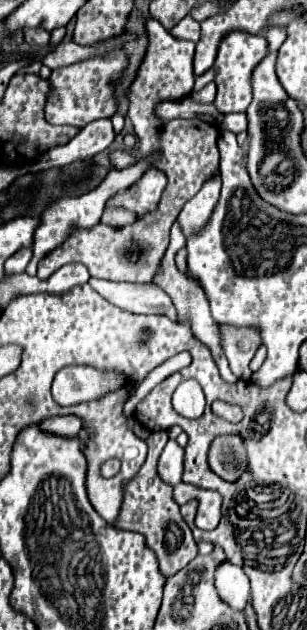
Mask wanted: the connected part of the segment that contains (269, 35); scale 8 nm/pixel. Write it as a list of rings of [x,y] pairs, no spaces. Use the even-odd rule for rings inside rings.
[[[270,28],[266,34],[266,40],[268,40],[268,50],[278,50],[286,38],[286,30],[284,28]]]

